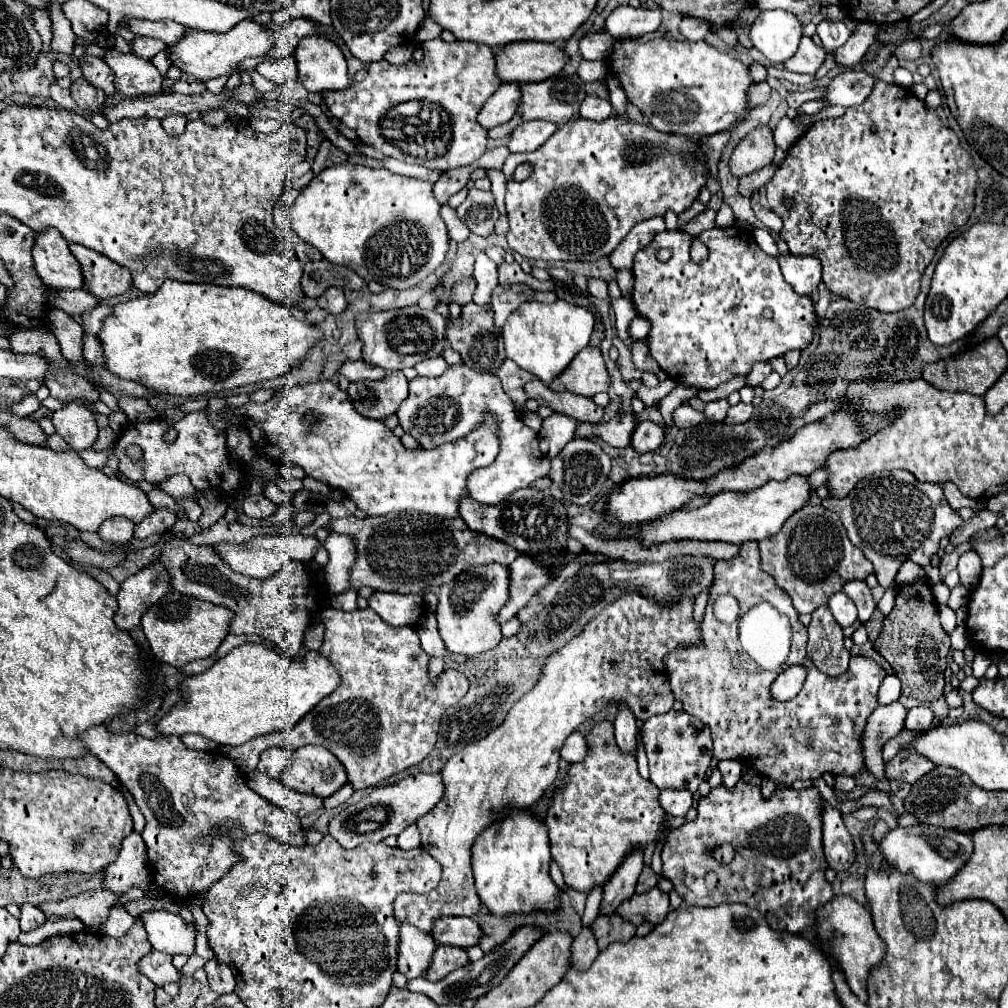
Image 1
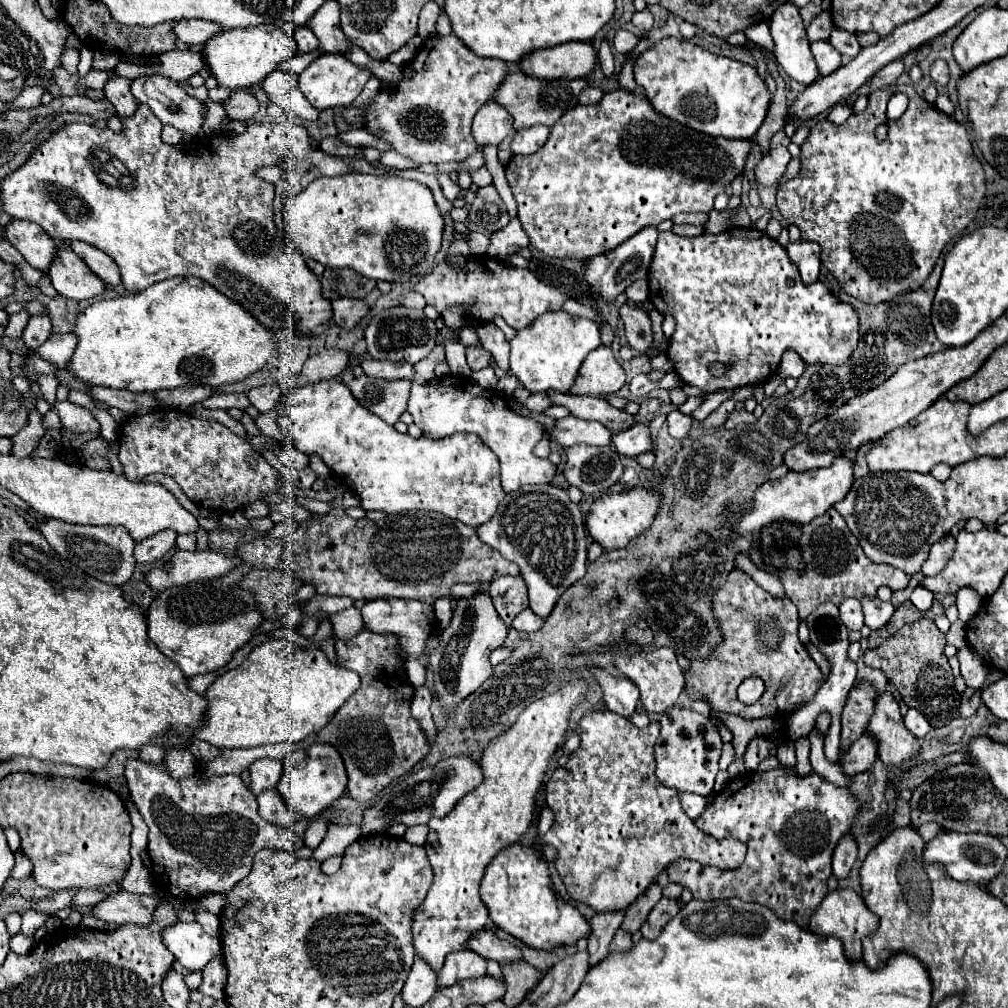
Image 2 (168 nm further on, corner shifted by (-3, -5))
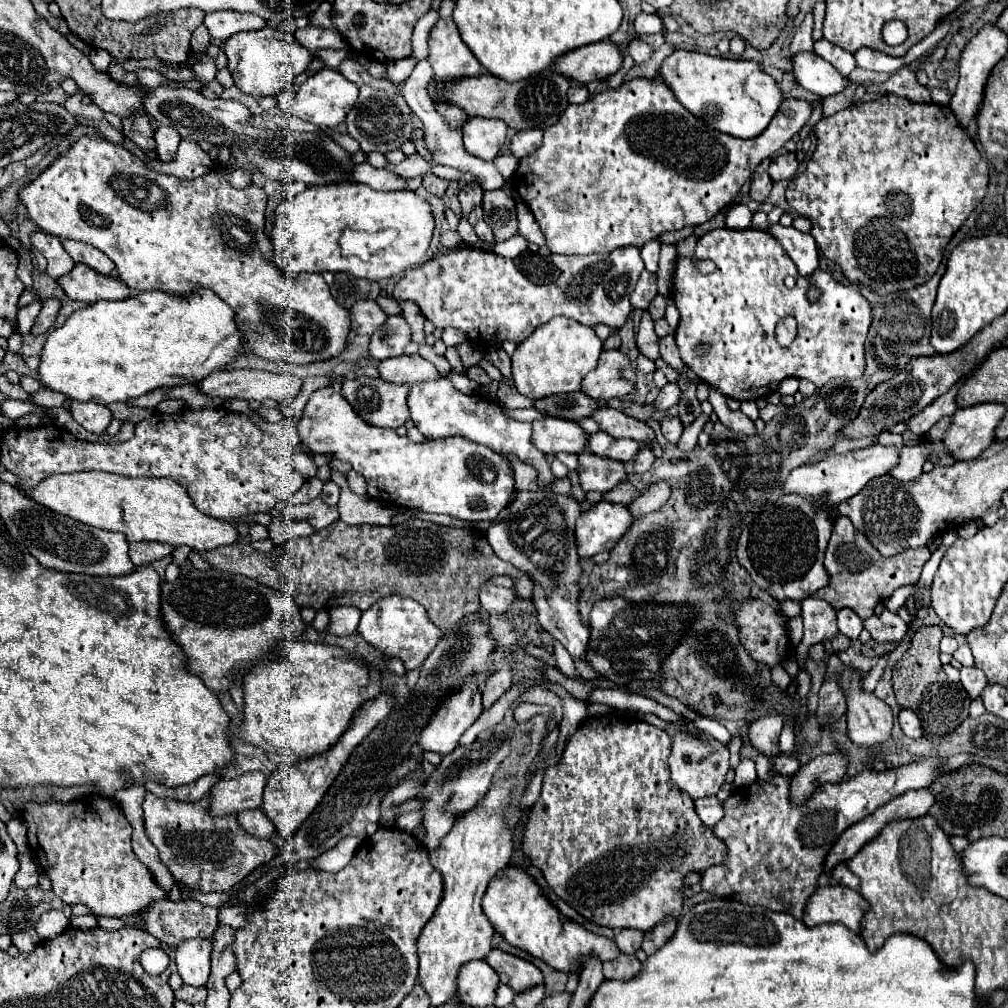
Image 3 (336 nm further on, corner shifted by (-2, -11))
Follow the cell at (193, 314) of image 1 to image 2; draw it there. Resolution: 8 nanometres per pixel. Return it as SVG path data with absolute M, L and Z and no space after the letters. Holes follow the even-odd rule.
M172 277L172 279L164 279L156 285L150 285L146 289L142 289L140 293L132 293L132 295L124 295L124 297L114 297L114 299L100 299L96 303L92 303L88 309L84 309L82 313L78 313L76 323L72 333L78 337L78 345L70 357L70 361L66 363L66 371L70 375L74 375L78 381L86 383L88 387L94 385L104 385L104 387L112 387L112 389L128 389L134 393L142 393L142 391L160 391L160 389L176 389L182 385L212 385L212 387L222 387L234 381L240 381L244 377L248 377L250 373L260 371L272 357L274 357L274 341L272 341L272 331L266 329L264 325L258 325L258 321L254 321L254 317L250 317L250 313L246 313L238 303L230 301L226 295L218 293L212 285L208 285L206 281L198 279L198 277Z

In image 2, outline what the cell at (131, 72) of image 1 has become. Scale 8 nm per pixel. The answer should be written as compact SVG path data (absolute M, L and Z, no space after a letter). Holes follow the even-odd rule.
M152 75L152 77L138 77L132 81L132 93L134 97L148 105L152 109L152 113L164 123L164 125L172 125L176 129L182 131L184 135L184 141L196 141L196 139L202 139L204 137L204 129L202 129L202 123L204 123L204 103L192 95L186 93L184 87L180 87L178 83L174 83L172 79L168 77L162 77L162 75Z

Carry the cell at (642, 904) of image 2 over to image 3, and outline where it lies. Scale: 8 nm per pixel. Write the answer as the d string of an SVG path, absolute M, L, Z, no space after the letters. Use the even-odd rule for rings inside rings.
M621 929L615 935L615 943L623 953L635 953L641 947L641 941L643 941L643 931L639 929Z

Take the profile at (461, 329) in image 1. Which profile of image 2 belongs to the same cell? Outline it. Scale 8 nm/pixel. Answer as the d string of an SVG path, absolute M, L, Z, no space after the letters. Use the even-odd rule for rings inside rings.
M482 345L466 347L466 361L468 361L472 371L480 371L480 369L490 365L490 353Z

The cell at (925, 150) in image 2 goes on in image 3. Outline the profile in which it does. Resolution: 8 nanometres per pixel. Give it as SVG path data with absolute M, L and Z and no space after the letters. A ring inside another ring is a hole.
M887 93L879 99L873 101L861 101L861 103L853 103L851 107L831 115L831 117L823 117L817 125L815 125L815 151L811 153L807 165L803 167L801 173L797 173L787 187L787 203L789 207L795 211L795 215L805 217L811 221L813 229L811 235L817 241L819 249L823 251L823 255L835 263L841 265L843 275L847 277L849 283L859 283L869 287L871 291L885 295L885 293L893 293L893 291L903 291L903 289L913 289L921 283L925 283L939 267L941 263L941 251L945 249L945 245L949 243L949 239L955 235L955 231L967 221L967 217L973 213L973 209L981 203L981 199L987 193L987 183L989 183L989 167L983 161L983 157L979 155L977 147L973 145L971 137L965 133L965 129L957 123L953 111L945 105L937 105L937 103L915 103L907 97L899 97L893 93ZM903 193L905 195L905 203L895 205L895 197Z

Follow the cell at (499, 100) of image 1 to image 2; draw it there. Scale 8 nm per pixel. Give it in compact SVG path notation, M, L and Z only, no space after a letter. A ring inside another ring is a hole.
M488 101L478 109L472 123L472 137L480 147L502 143L502 139L510 131L512 131L512 117L510 113L506 113L506 109L494 105L494 101Z

